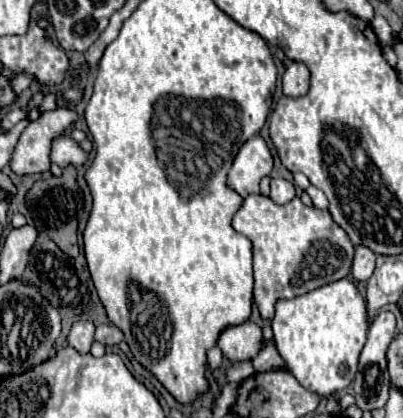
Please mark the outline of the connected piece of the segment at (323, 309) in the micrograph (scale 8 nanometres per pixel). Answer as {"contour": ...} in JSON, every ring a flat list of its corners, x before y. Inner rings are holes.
{"contour":[[348,278,330,282,292,300,276,302,272,330,280,356,294,378,310,392,330,396,344,390,358,368,360,350,366,344,366,304]]}

